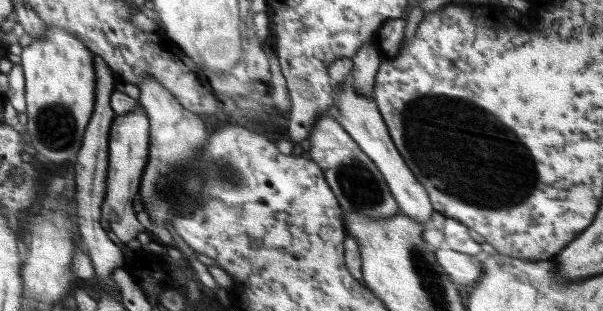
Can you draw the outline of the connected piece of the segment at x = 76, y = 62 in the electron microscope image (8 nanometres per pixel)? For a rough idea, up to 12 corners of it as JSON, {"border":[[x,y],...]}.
{"border":[[65,28],[23,48],[27,133],[73,161],[94,112],[93,52]]}

